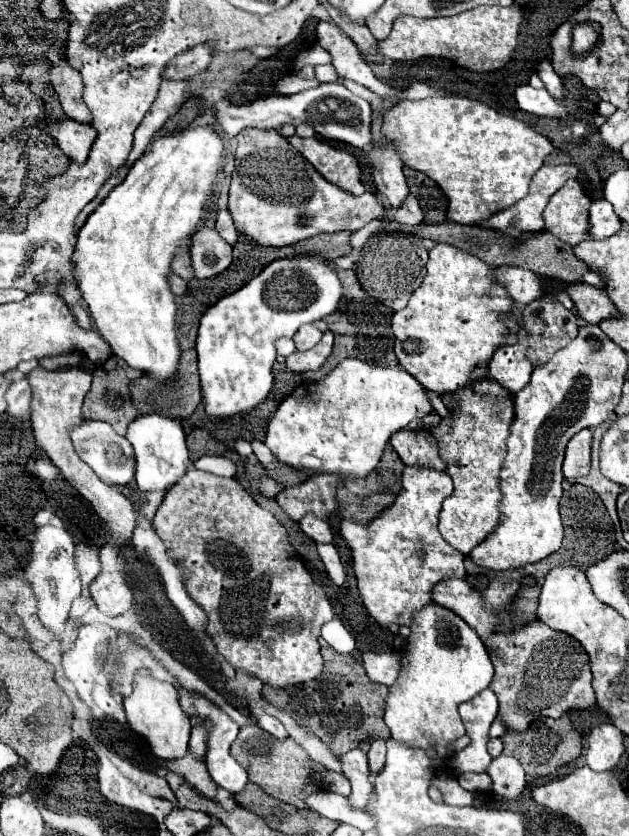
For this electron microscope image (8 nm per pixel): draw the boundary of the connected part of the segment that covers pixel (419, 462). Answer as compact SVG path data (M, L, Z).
M404 429L404 431L398 431L390 439L390 445L400 455L404 465L444 471L444 463L438 457L436 441L424 429L416 429L416 431Z

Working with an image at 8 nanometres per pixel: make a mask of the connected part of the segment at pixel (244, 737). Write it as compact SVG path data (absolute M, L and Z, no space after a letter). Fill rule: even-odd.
M250 723L240 727L240 733L230 749L232 757L248 771L248 779L260 785L268 795L292 803L296 807L306 807L306 799L312 793L324 791L324 767L310 759L310 755L294 739L276 739L270 733L262 731L258 725Z

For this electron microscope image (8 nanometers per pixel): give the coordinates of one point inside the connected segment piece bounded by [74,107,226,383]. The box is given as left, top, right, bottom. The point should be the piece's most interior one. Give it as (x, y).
(123, 260)

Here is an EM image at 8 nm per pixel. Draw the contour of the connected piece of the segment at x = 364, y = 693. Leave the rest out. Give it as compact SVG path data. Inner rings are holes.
M322 647L320 653L324 659L324 669L318 679L302 685L290 685L284 689L270 689L270 685L264 685L264 699L276 707L288 709L288 713L298 723L306 725L324 743L330 743L328 747L334 755L344 755L354 747L366 751L370 747L370 741L378 737L388 739L390 729L382 719L388 687L378 685L366 677L362 653L356 649L352 653L342 655L336 653L332 647Z

